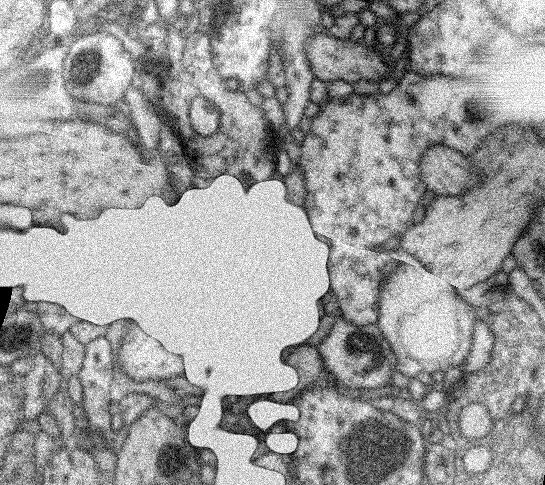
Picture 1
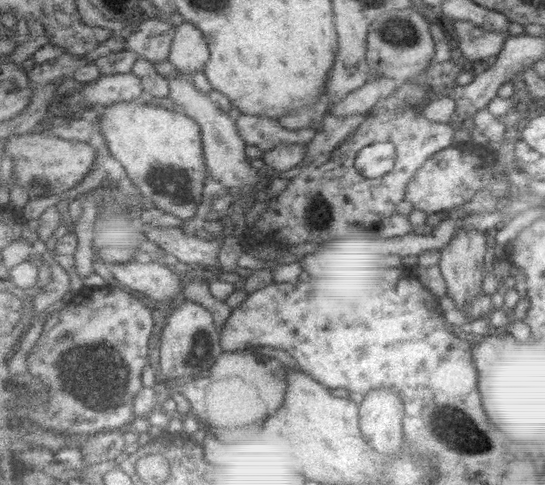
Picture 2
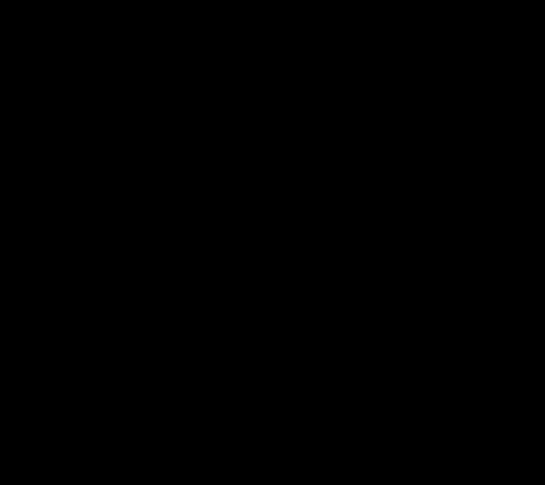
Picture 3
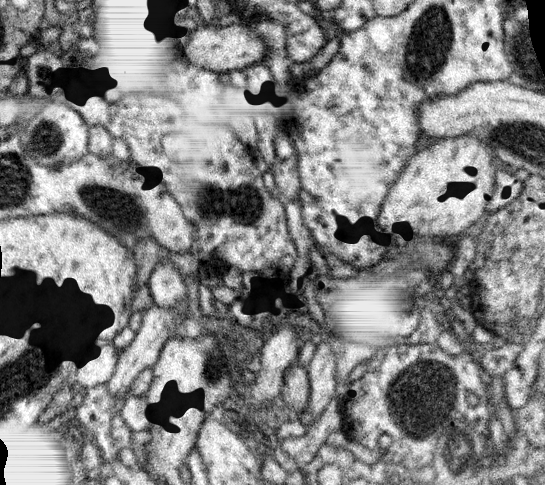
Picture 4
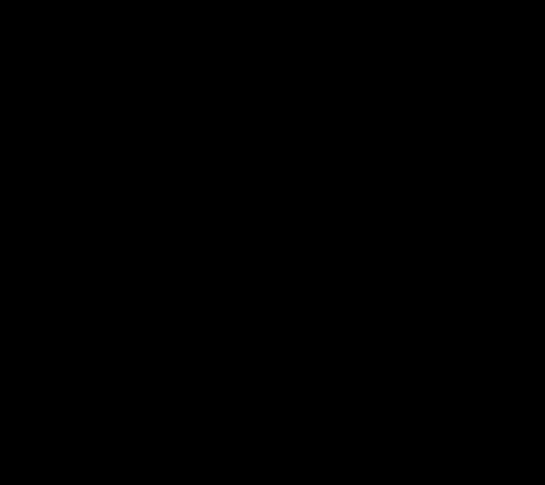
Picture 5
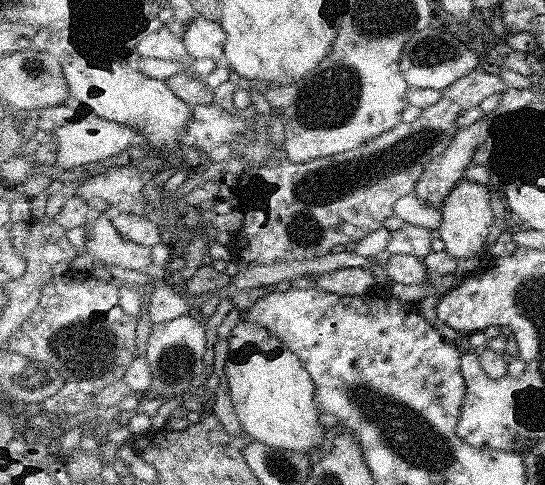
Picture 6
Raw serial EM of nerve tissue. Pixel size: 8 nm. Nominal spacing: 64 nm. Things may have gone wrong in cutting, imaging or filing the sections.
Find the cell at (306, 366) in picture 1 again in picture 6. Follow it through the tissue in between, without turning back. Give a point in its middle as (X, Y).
(104, 243)

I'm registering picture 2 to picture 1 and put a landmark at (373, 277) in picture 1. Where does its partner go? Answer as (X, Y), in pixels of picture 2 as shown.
(266, 335)

